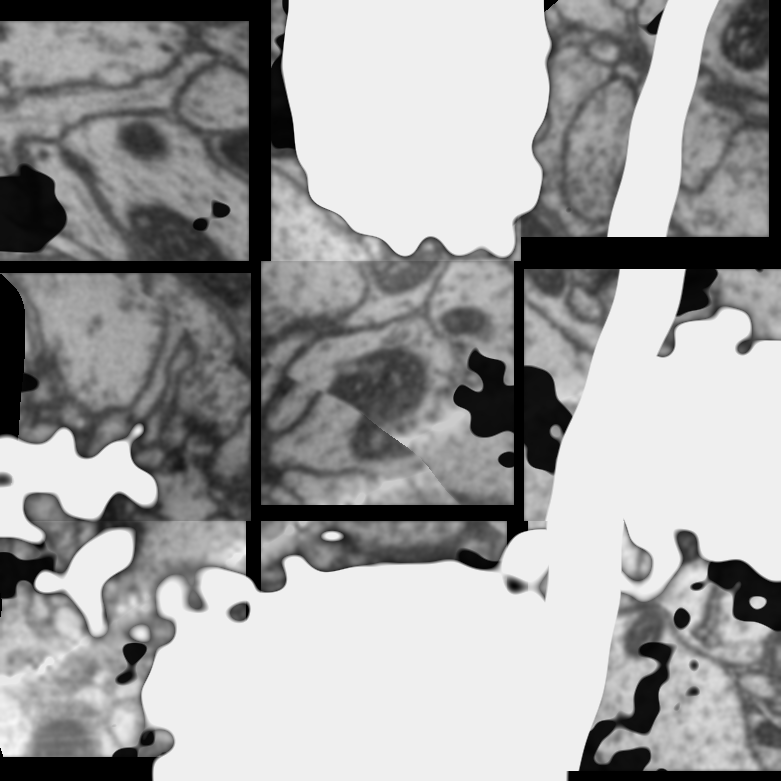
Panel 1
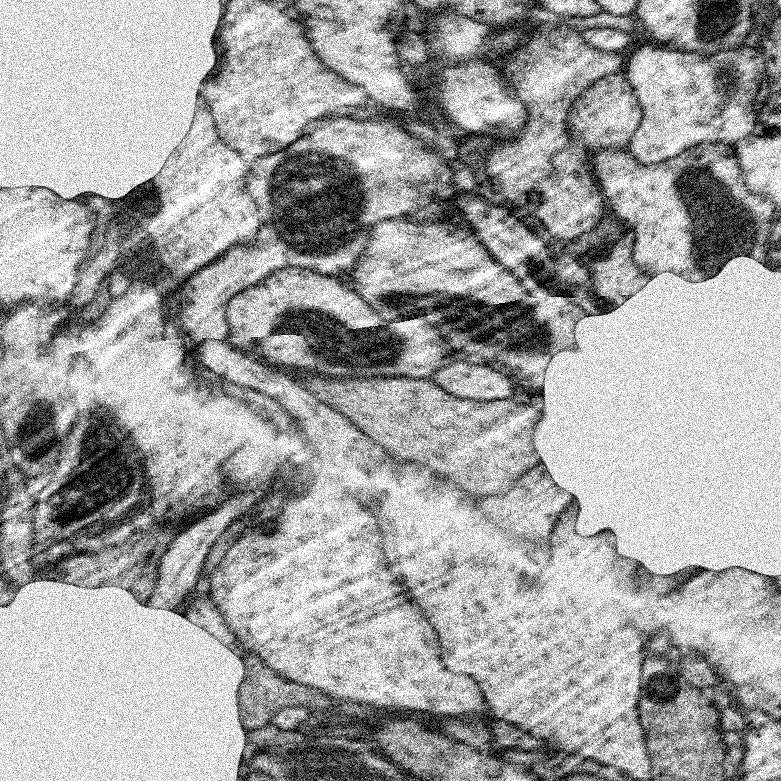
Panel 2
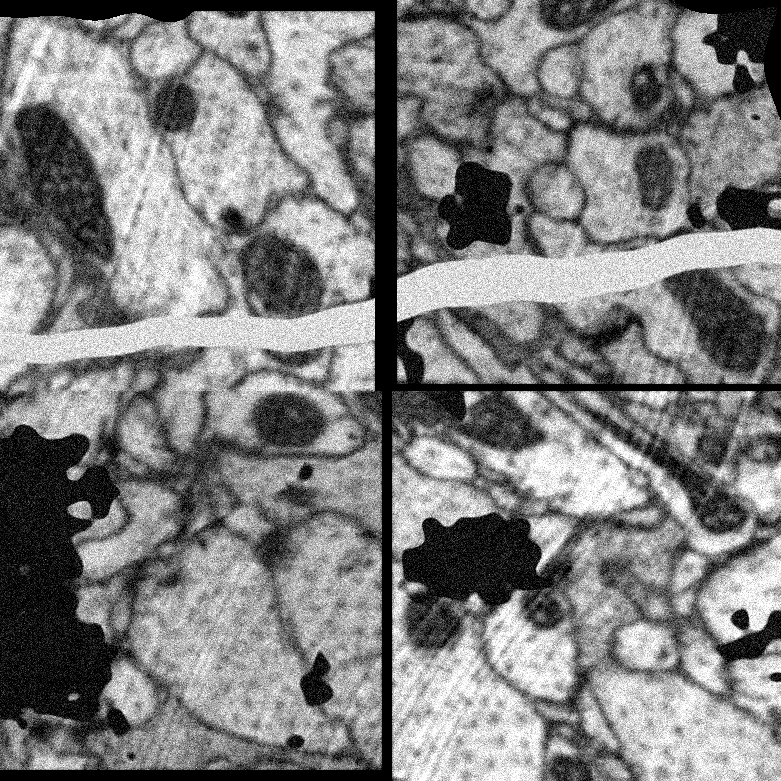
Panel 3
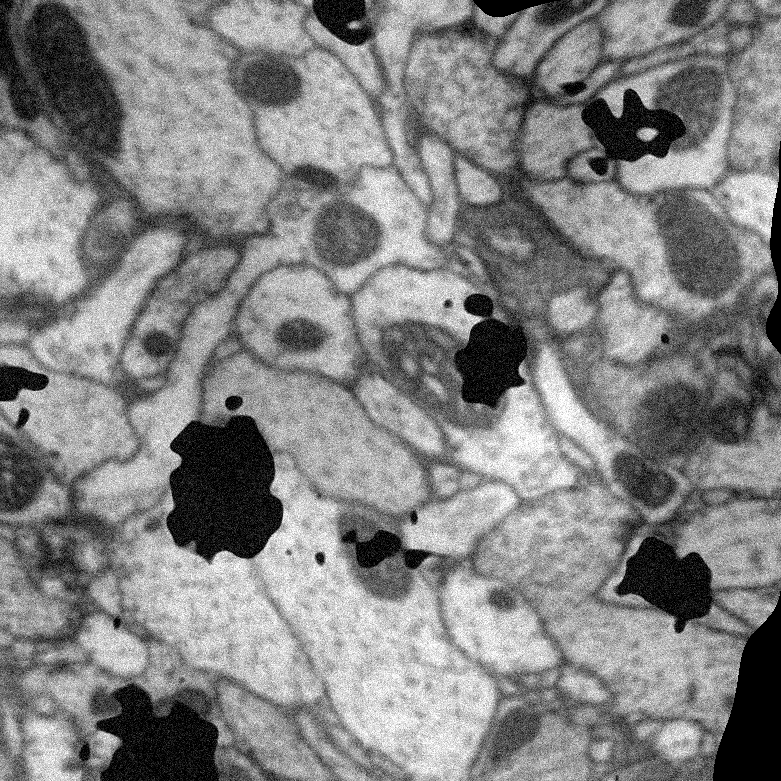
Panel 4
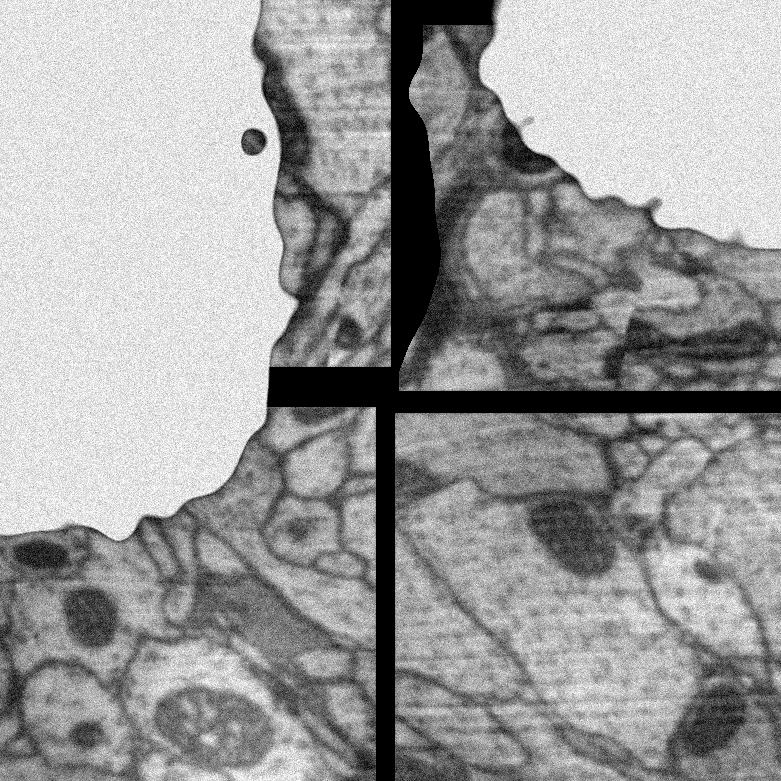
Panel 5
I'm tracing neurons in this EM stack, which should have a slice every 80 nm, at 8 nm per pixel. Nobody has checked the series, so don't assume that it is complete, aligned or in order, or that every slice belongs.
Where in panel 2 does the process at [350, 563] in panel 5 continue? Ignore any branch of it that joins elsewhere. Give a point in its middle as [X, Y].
[608, 113]

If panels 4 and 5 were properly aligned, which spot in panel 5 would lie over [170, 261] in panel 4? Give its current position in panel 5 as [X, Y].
[365, 251]

